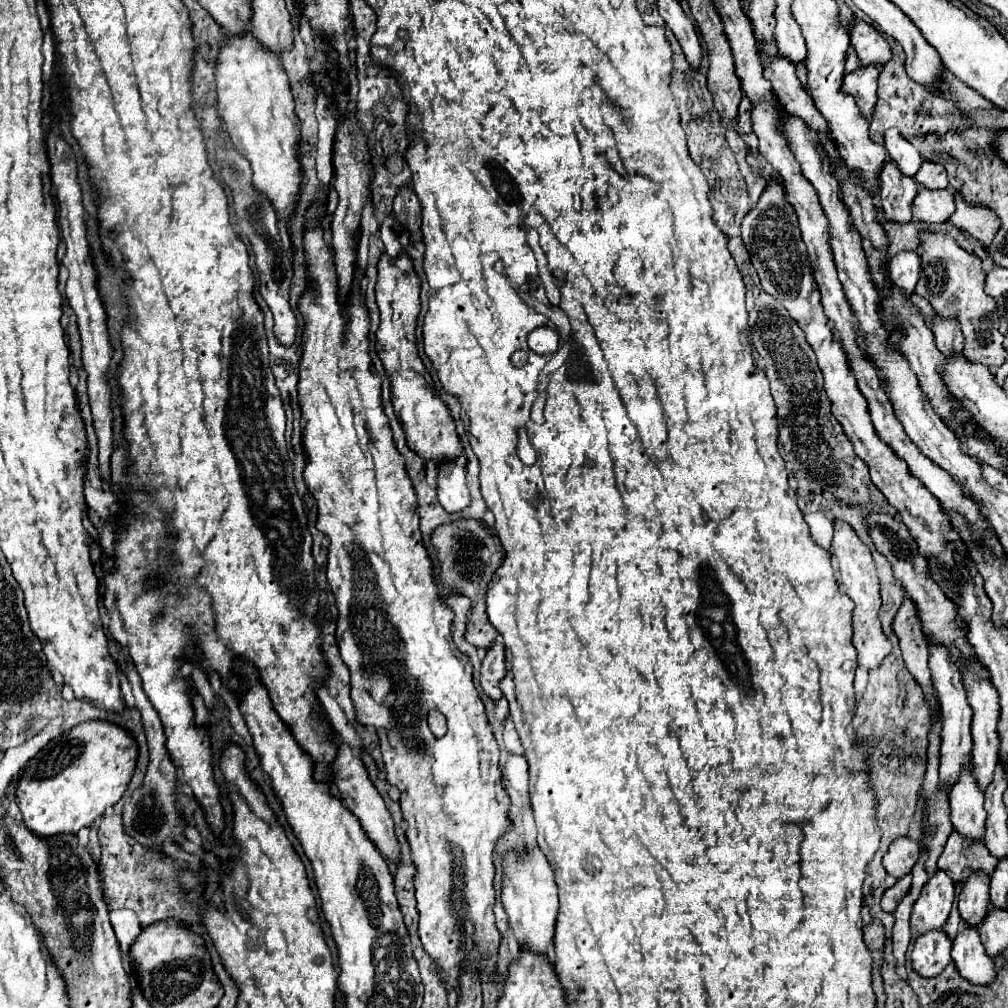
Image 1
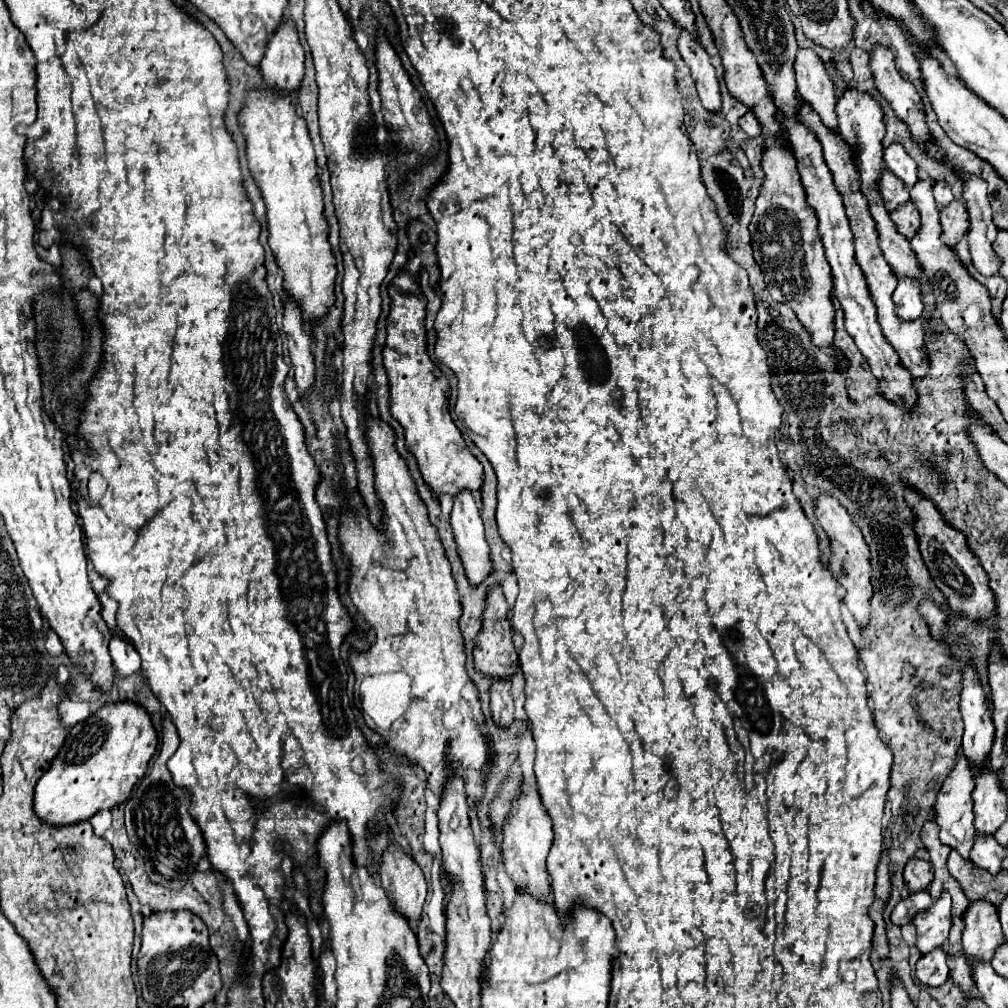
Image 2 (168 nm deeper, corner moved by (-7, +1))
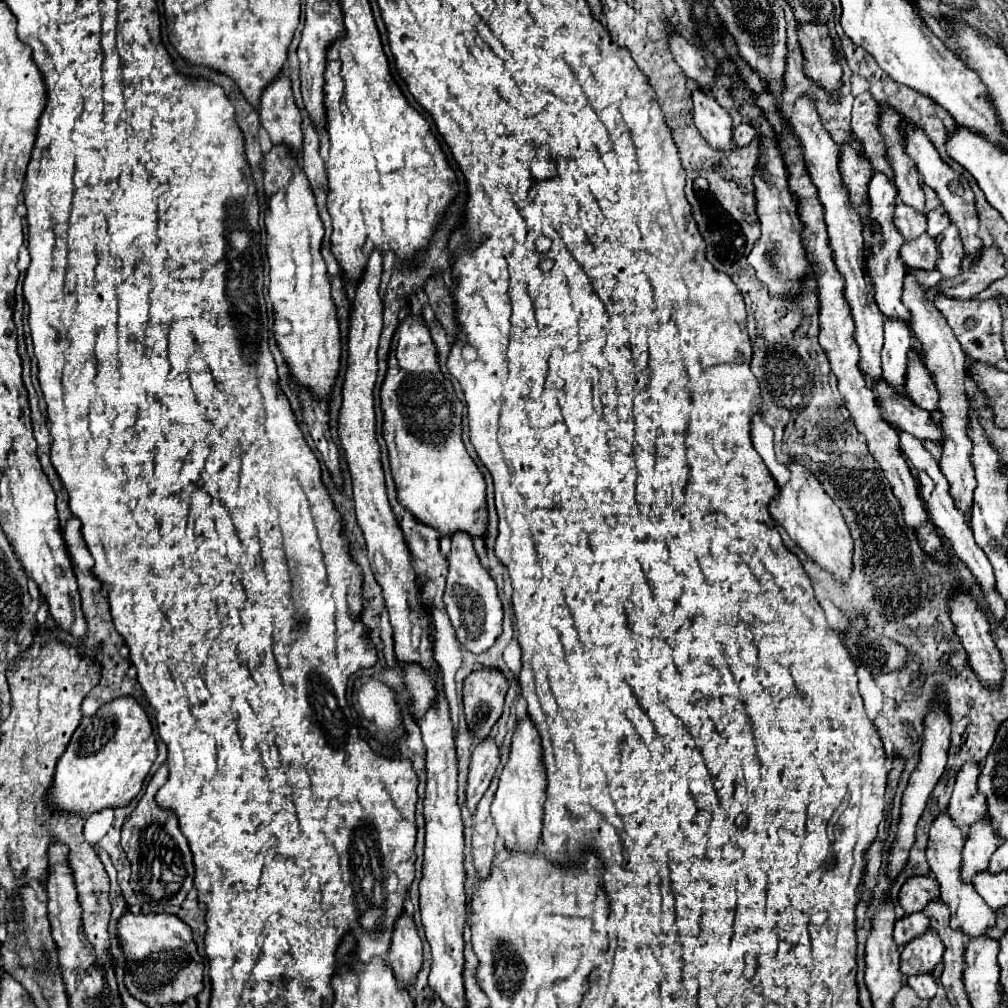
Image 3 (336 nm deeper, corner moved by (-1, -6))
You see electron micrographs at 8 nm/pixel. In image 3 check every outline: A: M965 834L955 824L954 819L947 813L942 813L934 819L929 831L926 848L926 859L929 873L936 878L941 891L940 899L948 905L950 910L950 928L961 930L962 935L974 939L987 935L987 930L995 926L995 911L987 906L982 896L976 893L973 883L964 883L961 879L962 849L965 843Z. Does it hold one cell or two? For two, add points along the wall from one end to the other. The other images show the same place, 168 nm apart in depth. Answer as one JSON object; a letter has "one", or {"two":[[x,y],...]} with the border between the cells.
{"A":"one"}

